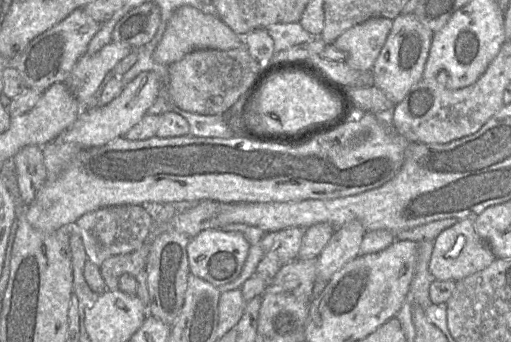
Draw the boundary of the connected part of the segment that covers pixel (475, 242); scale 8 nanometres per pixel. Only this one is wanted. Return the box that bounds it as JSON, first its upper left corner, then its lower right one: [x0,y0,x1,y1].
[429,218,495,281]

